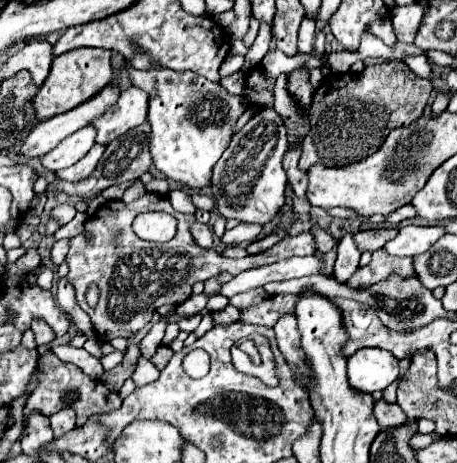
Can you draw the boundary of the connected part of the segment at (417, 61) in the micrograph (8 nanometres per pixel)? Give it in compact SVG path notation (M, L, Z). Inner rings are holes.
M425 55L406 56L402 61L420 77L430 77L432 75L432 67L430 67Z

